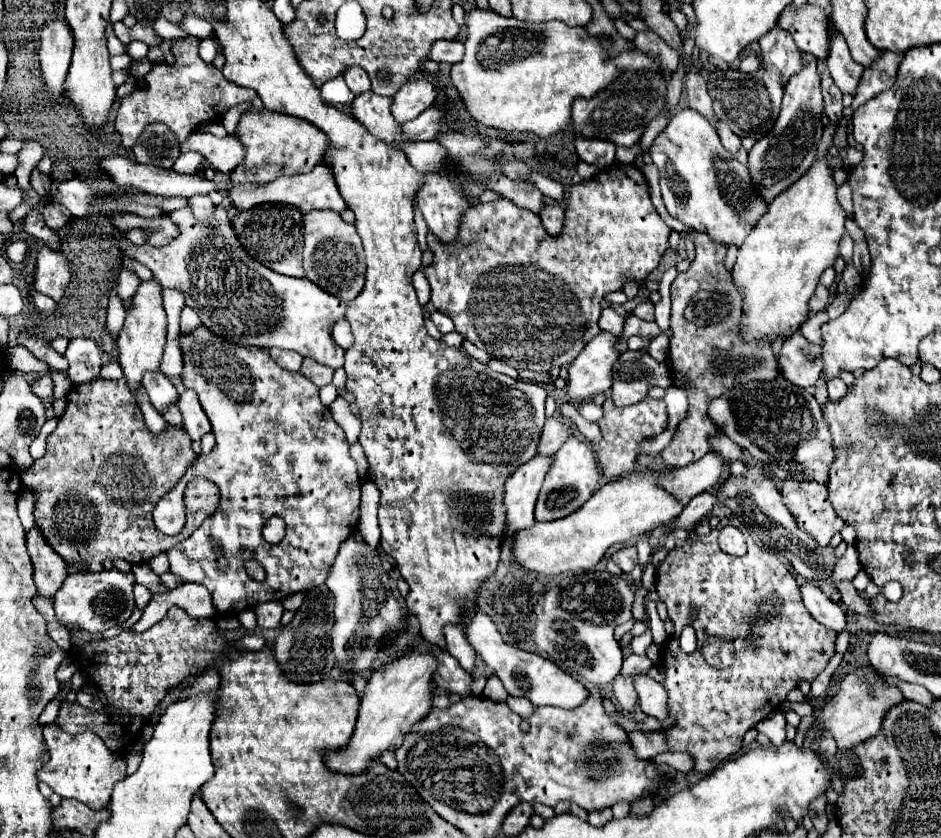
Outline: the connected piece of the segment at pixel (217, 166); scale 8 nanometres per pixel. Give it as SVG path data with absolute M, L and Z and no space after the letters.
M192 133L186 139L186 149L202 153L202 157L210 163L214 171L220 171L226 175L244 157L244 149L240 147L240 141L232 135L220 139L210 133Z

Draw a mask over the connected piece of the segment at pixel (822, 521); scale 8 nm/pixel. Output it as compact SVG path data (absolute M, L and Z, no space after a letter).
M784 479L782 483L782 499L784 505L790 509L792 517L804 529L820 547L830 543L830 535L840 533L844 527L844 521L836 515L830 499L828 499L828 489L816 481L794 481L794 479Z

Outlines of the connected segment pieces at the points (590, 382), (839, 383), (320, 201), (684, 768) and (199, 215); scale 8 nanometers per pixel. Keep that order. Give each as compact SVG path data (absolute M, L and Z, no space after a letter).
M600 333L584 347L584 351L576 357L576 363L572 363L572 369L568 369L566 401L580 405L598 393L610 391L612 367L620 357L616 343L616 335Z
M836 377L836 379L832 379L832 381L828 383L830 401L840 401L840 399L846 395L846 391L848 391L848 387L846 387L846 383L844 383L840 377Z
M326 163L316 165L310 173L304 173L304 175L280 177L280 179L276 179L264 187L232 187L228 195L234 199L238 211L252 209L252 207L262 205L262 203L288 203L292 207L298 207L302 213L310 213L312 209L332 209L332 211L340 213L342 209L346 209L346 203L342 201L340 191L336 187L332 169Z
M668 751L664 755L658 755L654 761L656 763L668 763L672 769L676 769L680 773L690 773L694 769L694 757L688 753L680 753L680 751L676 751L676 753Z
M195 195L194 199L188 199L188 205L195 218L199 220L211 217L209 215L214 211L214 203L210 201L209 196Z

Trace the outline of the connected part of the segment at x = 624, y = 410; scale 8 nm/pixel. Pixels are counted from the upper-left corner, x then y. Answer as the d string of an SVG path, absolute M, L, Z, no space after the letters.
M607 398L603 408L603 416L598 423L602 439L592 443L592 449L596 453L596 459L600 463L600 471L608 481L614 481L618 477L630 475L634 471L634 463L640 455L640 443L644 439L654 439L666 429L668 415L666 415L666 403L664 399L644 399L630 407L615 407L612 400Z

